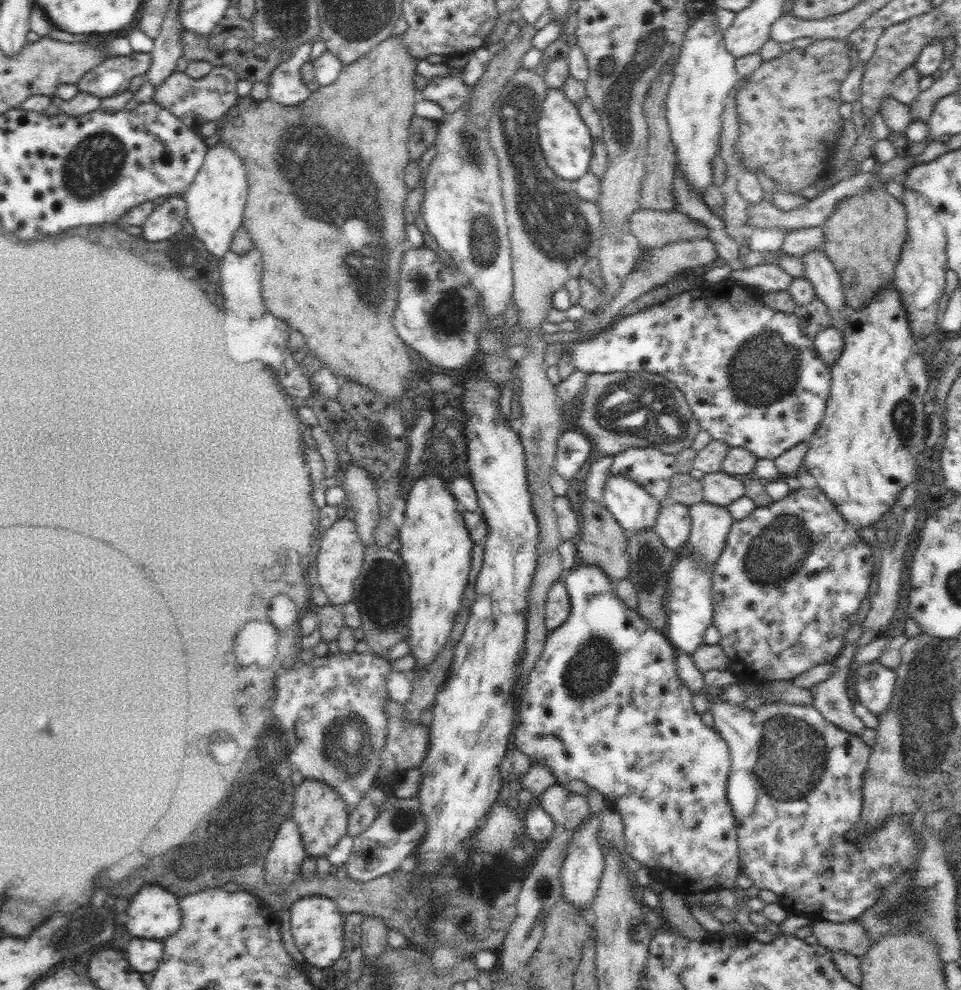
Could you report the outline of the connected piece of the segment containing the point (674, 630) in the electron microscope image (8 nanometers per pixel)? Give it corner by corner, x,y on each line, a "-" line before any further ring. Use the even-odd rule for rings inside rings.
694,556
682,558
672,567
666,588
667,639
676,649
692,654
704,643
704,632
713,624
712,565
701,565

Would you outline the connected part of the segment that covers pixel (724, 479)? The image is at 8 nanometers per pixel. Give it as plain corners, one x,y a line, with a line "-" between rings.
724,471
708,473
701,479
704,501
727,507
733,500
745,495
745,484
734,475

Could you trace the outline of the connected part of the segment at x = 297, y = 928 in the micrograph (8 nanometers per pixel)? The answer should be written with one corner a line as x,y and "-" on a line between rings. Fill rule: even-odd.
322,894
308,895
298,899
290,909
291,933
305,962
327,969
345,955
343,926
346,915
338,908
334,899

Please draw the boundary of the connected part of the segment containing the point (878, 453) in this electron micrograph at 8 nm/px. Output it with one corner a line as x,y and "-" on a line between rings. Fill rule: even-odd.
894,284
886,285
884,289
880,289
870,303
862,306
862,309
853,310
846,319
846,327
842,330
844,340
844,351
840,355
840,359
833,364
831,369
831,393
827,402
824,419
818,425
818,429
812,436
808,438
809,449
803,460
803,468
807,474
811,474
818,483
818,488
824,491
824,494
836,505
839,513
855,528
862,526
870,526
876,524
880,518
888,511
897,510
896,498
902,490
909,488
908,484
919,478
920,469
916,464
916,456
920,455
925,447
925,438
927,434
928,415
924,412
922,398
926,394
928,388
929,372
926,371
926,361
919,354
921,351
916,346
917,338
912,334
910,323
908,323
908,314
902,301
900,301
900,293
894,289

